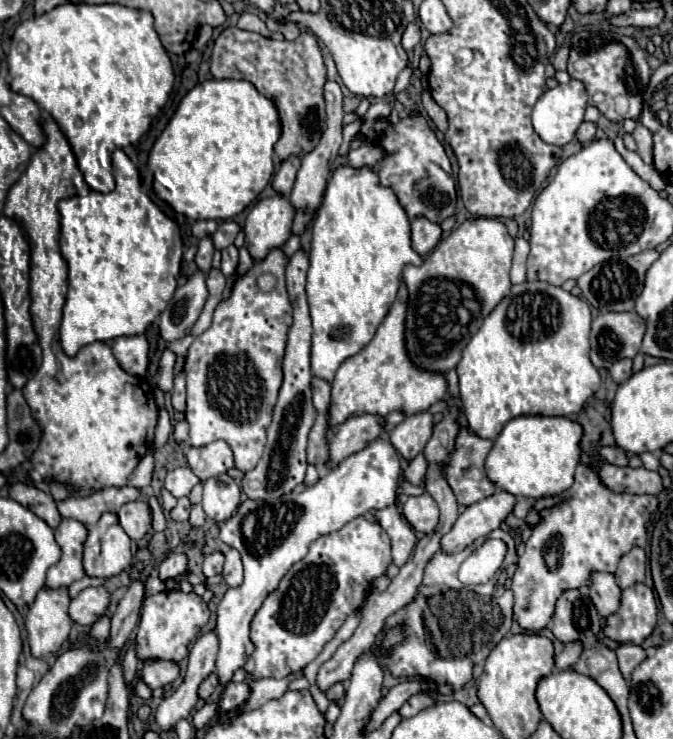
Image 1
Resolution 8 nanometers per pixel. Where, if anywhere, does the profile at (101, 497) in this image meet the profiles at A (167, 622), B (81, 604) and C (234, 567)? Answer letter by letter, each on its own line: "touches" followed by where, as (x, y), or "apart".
A: apart
B: apart
C: apart

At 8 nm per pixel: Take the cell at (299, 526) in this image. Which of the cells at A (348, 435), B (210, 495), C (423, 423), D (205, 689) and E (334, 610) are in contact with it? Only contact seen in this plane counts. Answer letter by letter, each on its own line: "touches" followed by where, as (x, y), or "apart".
A: touches (355, 451)
B: touches (235, 511)
C: touches (393, 445)
D: touches (217, 679)
E: touches (284, 575)

